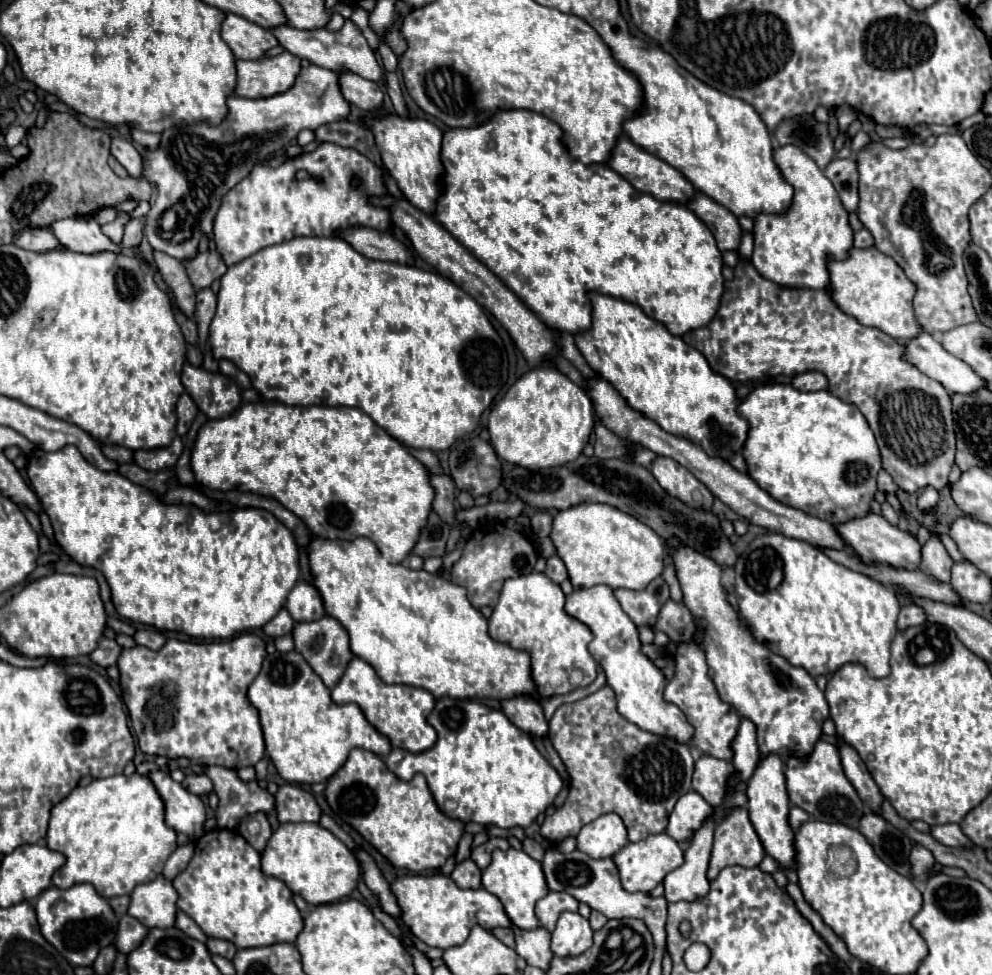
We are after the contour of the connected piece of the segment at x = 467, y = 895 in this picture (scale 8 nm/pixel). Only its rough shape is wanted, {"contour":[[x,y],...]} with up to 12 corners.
{"contour":[[448,875],[390,883],[404,925],[450,949],[472,925],[507,926],[496,895]]}

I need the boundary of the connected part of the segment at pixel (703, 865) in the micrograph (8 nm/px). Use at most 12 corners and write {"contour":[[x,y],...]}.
{"contour":[[728,807],[694,831],[684,863],[666,875],[670,903],[694,901],[708,893],[706,871],[714,829]]}

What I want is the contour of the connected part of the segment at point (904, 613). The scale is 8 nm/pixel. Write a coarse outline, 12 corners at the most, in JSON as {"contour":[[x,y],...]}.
{"contour":[[908,603],[900,609],[898,629],[926,623],[920,605]]}

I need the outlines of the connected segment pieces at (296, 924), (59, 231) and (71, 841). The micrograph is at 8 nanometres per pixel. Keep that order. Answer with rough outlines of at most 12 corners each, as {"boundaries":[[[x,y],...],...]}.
{"boundaries":[[[232,829],[196,841],[178,909],[238,949],[294,943],[288,885]],[[94,217],[48,225],[76,253],[120,251]],[[144,775],[76,787],[50,811],[52,883],[130,895],[176,849]]]}

